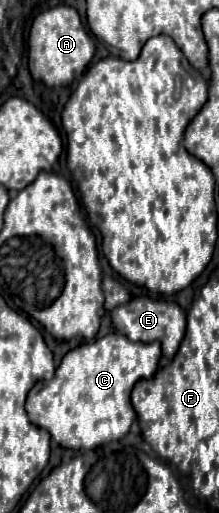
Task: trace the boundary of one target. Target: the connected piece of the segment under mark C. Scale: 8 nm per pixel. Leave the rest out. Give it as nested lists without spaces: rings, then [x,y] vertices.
[[[109,333],[105,337],[95,339],[93,343],[81,343],[79,347],[65,353],[51,381],[37,383],[29,391],[25,411],[37,427],[47,429],[51,437],[61,447],[67,447],[67,449],[93,449],[93,447],[99,447],[101,443],[121,439],[137,417],[131,407],[129,393],[139,379],[149,379],[157,373],[159,357],[161,357],[159,343],[135,343],[121,333]]]

